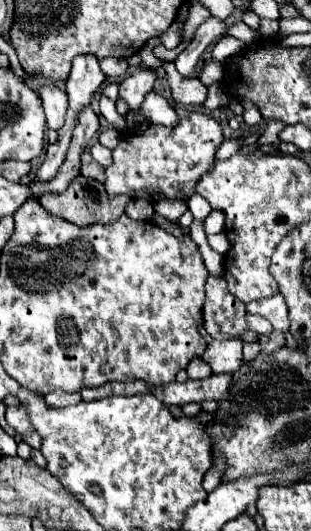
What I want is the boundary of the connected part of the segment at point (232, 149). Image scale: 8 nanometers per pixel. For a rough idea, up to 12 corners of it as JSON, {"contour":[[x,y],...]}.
{"contour":[[224,140],[216,150],[216,160],[226,160],[240,150],[238,140]]}

